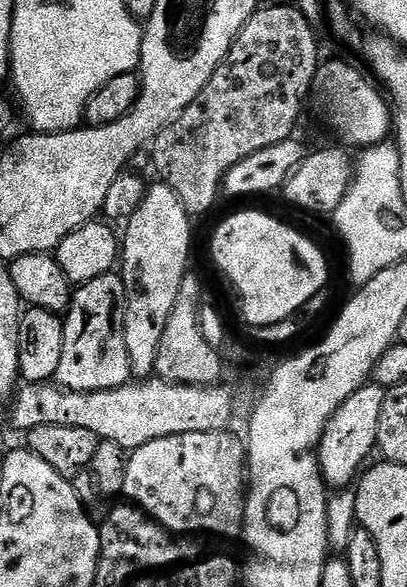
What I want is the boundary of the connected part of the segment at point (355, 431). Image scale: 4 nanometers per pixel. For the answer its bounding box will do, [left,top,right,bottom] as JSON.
[317,383,387,491]

